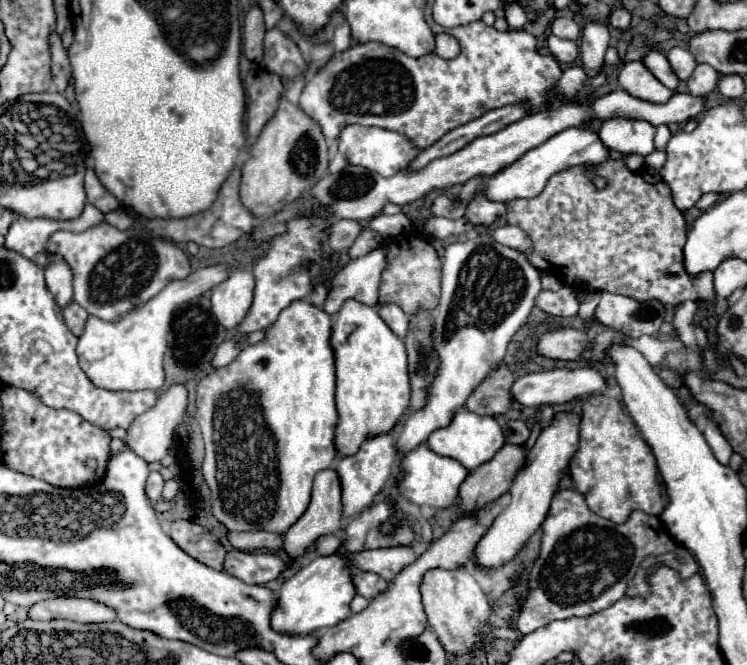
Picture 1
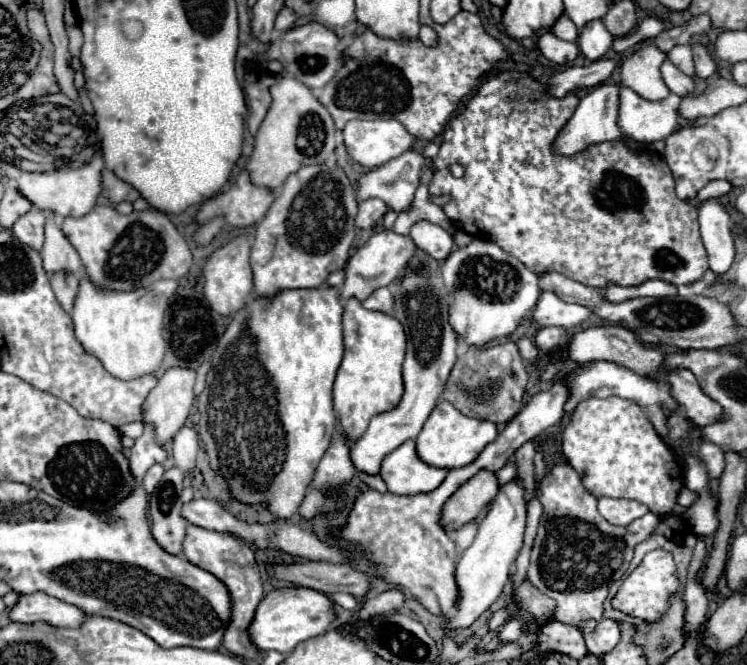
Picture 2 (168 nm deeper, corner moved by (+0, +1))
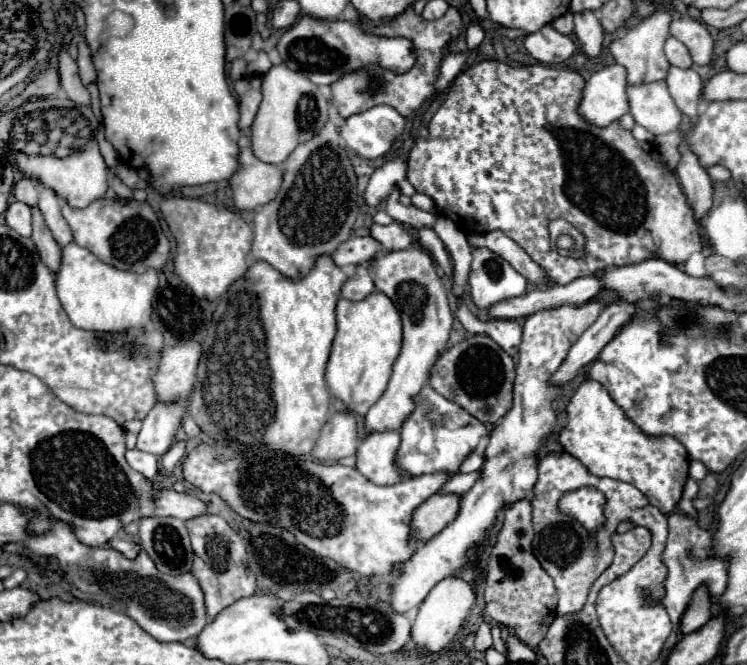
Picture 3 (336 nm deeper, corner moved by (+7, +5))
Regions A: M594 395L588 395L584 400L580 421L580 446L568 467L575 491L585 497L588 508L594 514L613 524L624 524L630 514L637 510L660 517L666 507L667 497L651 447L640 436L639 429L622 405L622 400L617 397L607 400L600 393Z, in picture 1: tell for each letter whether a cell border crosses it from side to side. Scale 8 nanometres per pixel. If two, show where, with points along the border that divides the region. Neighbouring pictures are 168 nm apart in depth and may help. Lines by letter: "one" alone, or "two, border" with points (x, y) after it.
A: one

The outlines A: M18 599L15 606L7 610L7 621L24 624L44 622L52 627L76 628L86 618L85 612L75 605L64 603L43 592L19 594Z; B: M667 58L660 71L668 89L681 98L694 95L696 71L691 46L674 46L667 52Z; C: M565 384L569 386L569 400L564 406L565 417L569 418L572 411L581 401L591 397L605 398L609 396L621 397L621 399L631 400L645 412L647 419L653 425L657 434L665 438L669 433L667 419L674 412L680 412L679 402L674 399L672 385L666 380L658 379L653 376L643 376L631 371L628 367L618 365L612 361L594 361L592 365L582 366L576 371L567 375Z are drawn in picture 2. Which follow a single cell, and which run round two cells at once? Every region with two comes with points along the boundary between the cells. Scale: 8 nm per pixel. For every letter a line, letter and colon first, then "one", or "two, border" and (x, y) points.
A: one
B: two, border (668, 57), (683, 73), (694, 76)
C: one

